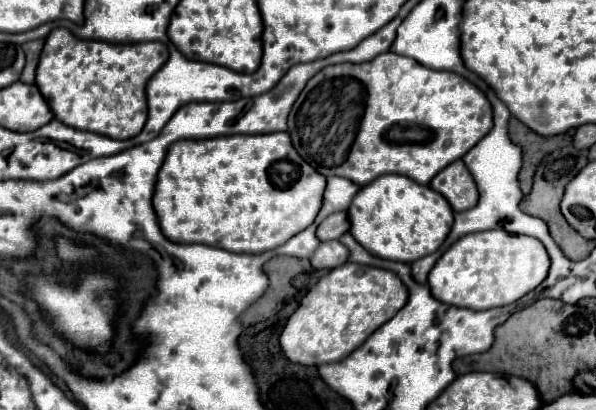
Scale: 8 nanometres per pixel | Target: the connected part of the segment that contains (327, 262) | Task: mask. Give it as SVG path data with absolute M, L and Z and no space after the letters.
M325 241L311 257L311 265L315 269L335 269L341 263L347 263L349 251L339 241Z

